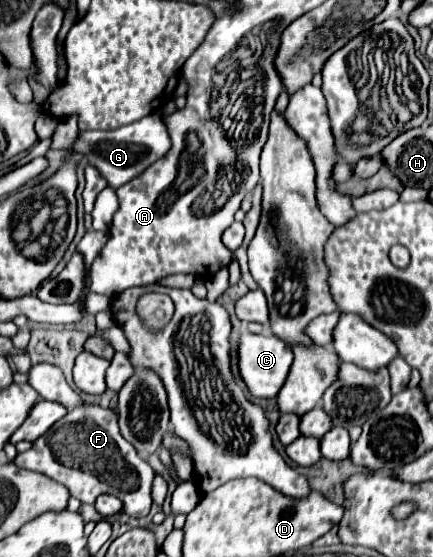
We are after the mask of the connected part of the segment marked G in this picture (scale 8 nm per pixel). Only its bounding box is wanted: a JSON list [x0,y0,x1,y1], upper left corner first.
[73,112,171,190]

